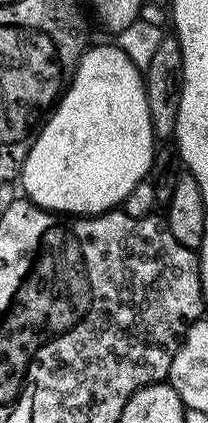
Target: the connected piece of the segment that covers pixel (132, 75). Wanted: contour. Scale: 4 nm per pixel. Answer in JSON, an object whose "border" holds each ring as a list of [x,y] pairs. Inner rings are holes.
{"border":[[[115,44],[95,46],[93,45],[85,50],[84,55],[80,57],[80,63],[76,69],[75,76],[72,77],[72,83],[68,86],[68,91],[56,103],[52,115],[49,116],[48,122],[44,125],[42,132],[38,136],[38,140],[30,148],[30,156],[26,156],[24,166],[20,169],[18,182],[22,190],[22,185],[24,185],[25,191],[23,190],[23,193],[28,201],[33,202],[36,206],[41,206],[43,210],[51,210],[55,213],[67,214],[69,216],[91,216],[117,209],[117,207],[124,203],[126,196],[130,196],[130,192],[134,192],[136,185],[149,177],[152,159],[156,156],[158,139],[150,120],[150,104],[146,100],[146,88],[144,87],[144,75],[141,67],[135,66],[130,60],[130,56],[126,56],[126,52],[122,52],[120,47]]]}

